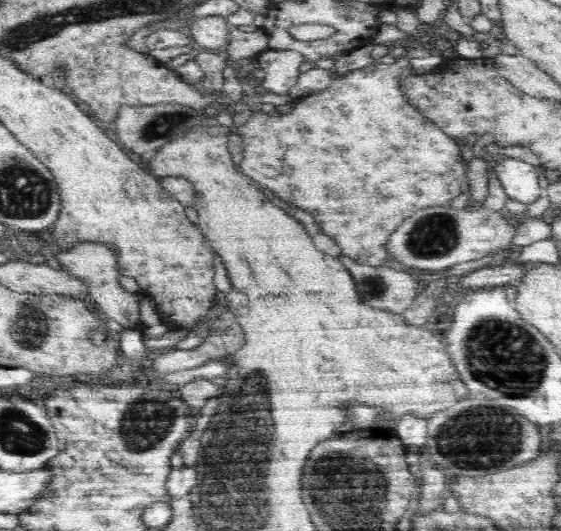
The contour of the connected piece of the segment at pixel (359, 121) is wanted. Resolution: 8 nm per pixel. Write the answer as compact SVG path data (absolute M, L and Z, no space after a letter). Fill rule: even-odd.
M397 57L394 63L383 64L373 62L355 71L350 71L349 75L345 75L343 79L335 79L331 83L331 87L325 93L307 97L307 99L299 99L299 103L295 105L295 109L291 113L284 111L285 115L265 115L265 113L257 113L253 111L250 120L239 126L238 128L231 125L230 133L237 133L243 138L243 161L239 169L248 177L253 177L255 181L259 181L263 187L271 189L275 196L279 195L281 199L285 199L287 203L309 211L322 227L323 233L332 237L334 242L341 248L342 254L354 259L361 265L372 265L373 267L383 267L387 263L391 263L393 258L389 256L385 243L391 235L405 219L411 217L416 211L426 207L438 206L442 203L449 202L459 195L469 194L470 186L466 182L466 169L459 152L458 142L451 136L443 133L441 128L427 119L425 115L421 115L417 107L411 105L403 95L398 86L401 78L408 78L415 75L411 64L403 57Z

